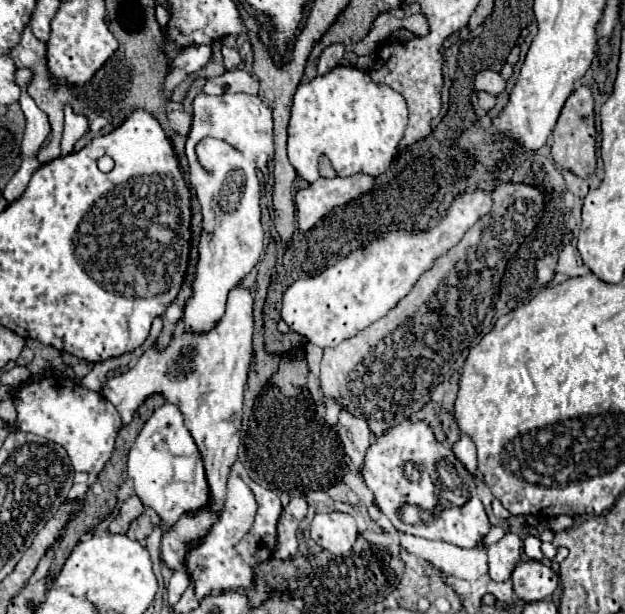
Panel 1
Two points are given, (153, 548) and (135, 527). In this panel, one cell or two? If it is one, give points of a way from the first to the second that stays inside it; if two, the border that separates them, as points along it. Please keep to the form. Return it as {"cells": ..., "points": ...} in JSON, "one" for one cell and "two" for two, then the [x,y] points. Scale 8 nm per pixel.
{"cells":"two","points":[[144,542],[145,539],[148,536],[150,536],[150,534],[152,534],[155,524]]}

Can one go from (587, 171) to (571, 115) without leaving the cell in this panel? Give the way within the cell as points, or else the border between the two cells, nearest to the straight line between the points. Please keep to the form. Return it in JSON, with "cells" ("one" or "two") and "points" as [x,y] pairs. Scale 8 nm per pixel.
{"cells":"one","points":[[577,142]]}

